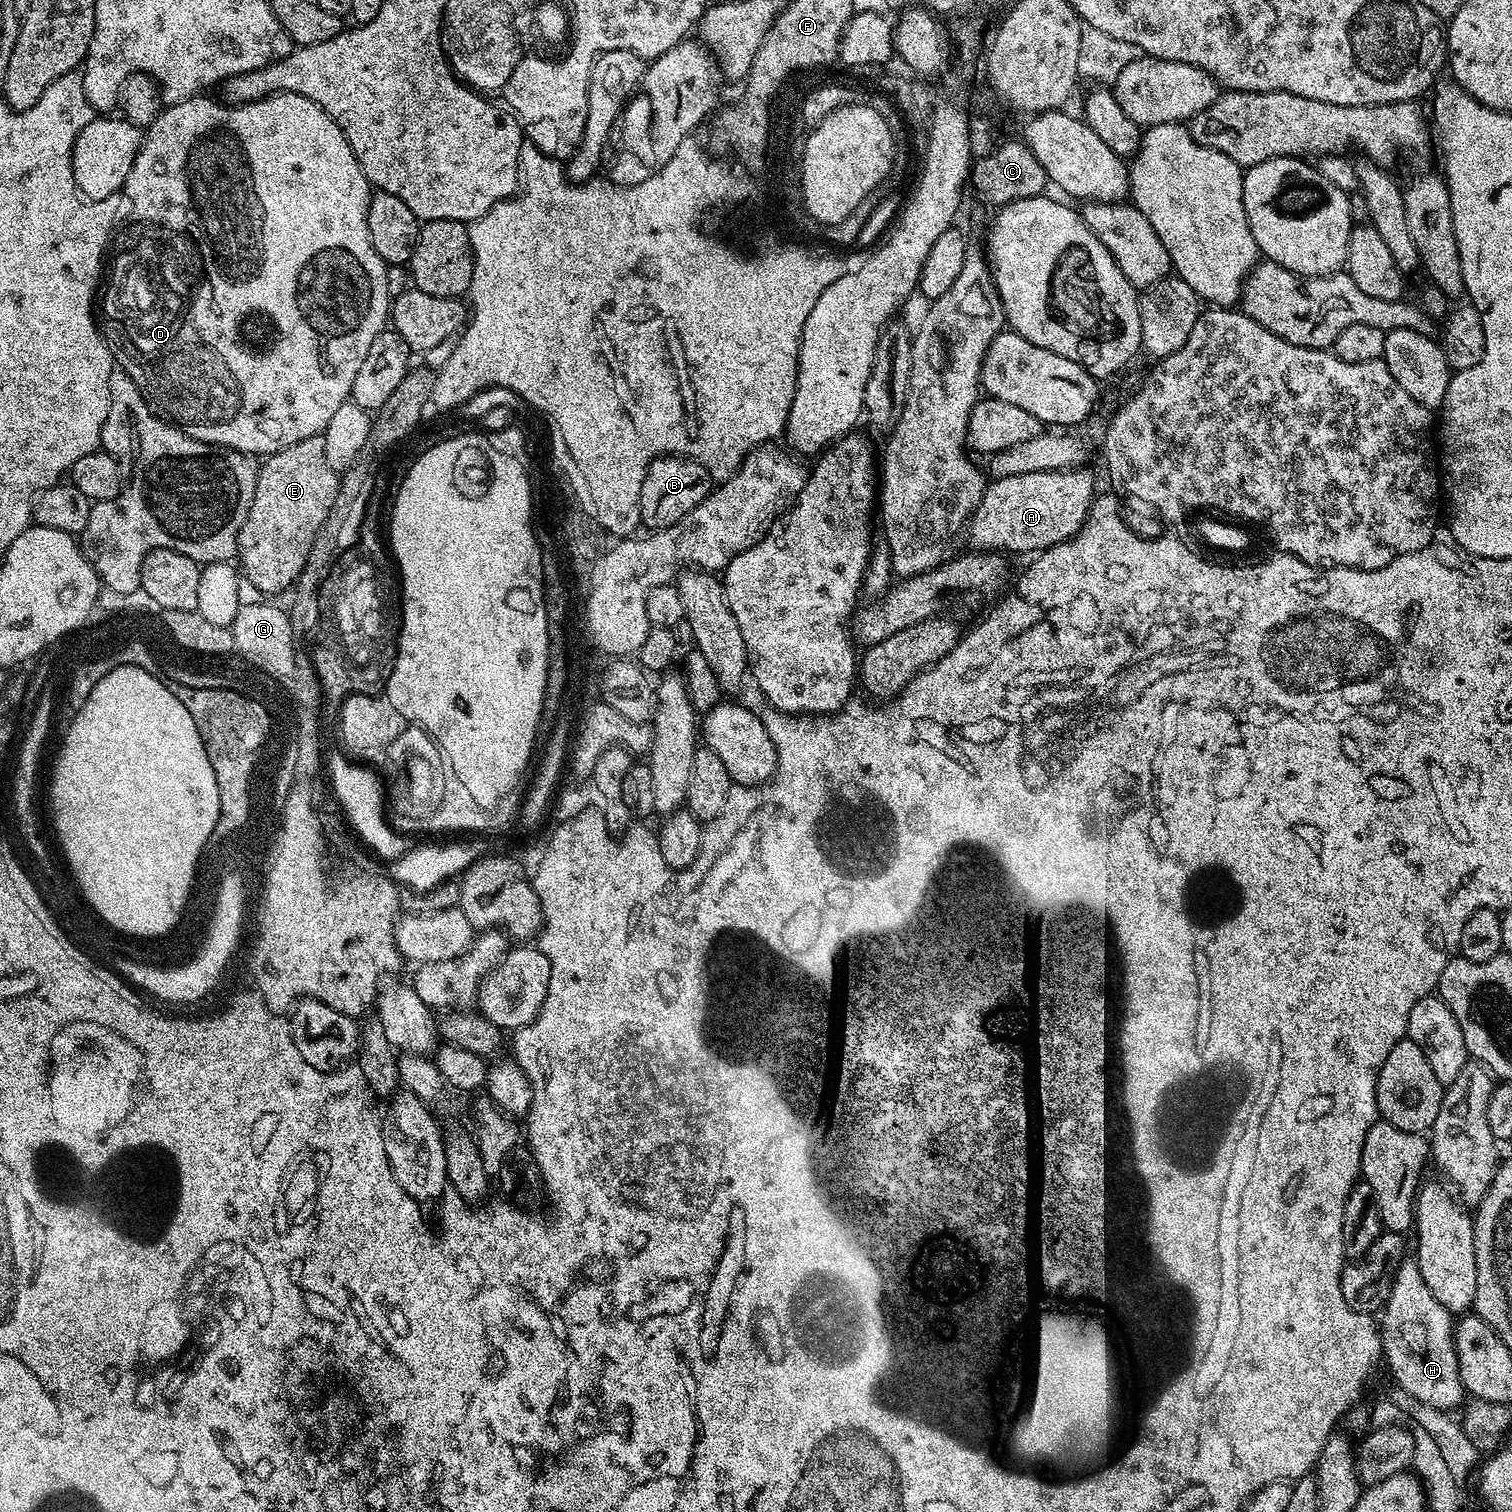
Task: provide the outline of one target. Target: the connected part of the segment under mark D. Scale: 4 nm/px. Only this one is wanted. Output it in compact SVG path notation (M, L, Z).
M274 92L270 96L264 96L261 100L252 100L248 104L229 104L219 99L218 101L207 100L208 98L207 95L201 94L191 96L190 99L177 104L167 105L153 122L147 125L143 133L140 149L134 158L134 166L130 166L130 174L122 189L126 211L111 237L110 251L106 256L106 271L102 276L102 300L104 296L102 335L109 350L112 351L111 359L120 363L117 365L127 372L138 386L138 390L157 416L163 416L165 420L175 424L177 428L181 428L183 432L190 434L196 440L207 444L219 444L221 448L232 448L236 452L245 453L253 458L267 458L274 452L280 452L286 446L294 446L294 442L302 442L302 438L321 435L326 430L330 418L334 418L338 406L349 403L354 378L358 378L358 369L362 367L362 361L365 360L366 353L370 351L370 342L374 342L374 338L378 338L378 334L385 331L390 320L390 297L386 290L388 265L378 254L378 250L374 250L374 242L370 242L368 207L372 201L374 189L369 184L350 142L346 142L346 134L342 134L340 124L334 122L334 118L330 118L330 114L326 114L326 110L318 106L318 102L310 102L310 98L302 98L302 94L293 92Z

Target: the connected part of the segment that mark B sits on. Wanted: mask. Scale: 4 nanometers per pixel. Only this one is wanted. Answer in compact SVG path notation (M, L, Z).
M660 454L646 470L640 495L640 522L645 529L659 530L674 526L712 493L714 481L696 460L679 454Z

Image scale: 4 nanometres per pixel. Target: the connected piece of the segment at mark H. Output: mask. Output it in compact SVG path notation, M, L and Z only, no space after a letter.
M1405 1259L1396 1269L1378 1327L1384 1362L1405 1395L1444 1411L1463 1403L1466 1393L1458 1374L1453 1315L1434 1298L1413 1259Z

